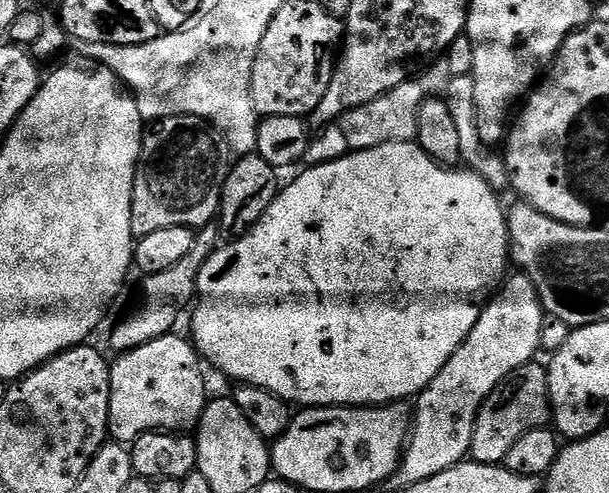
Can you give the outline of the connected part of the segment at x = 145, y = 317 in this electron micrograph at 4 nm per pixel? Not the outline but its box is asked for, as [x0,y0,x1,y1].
[112,223,222,354]

